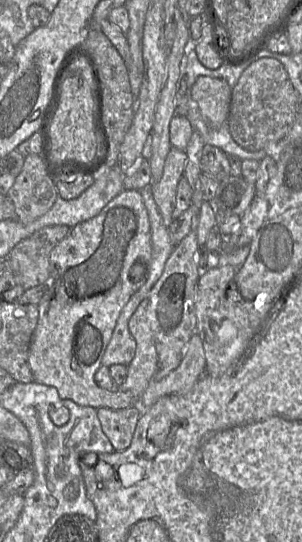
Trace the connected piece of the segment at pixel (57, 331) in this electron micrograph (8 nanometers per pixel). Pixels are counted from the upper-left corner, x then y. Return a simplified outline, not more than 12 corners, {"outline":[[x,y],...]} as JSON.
{"outline":[[123,189],[51,251],[34,381],[95,409],[94,380],[146,282],[151,227]]}

